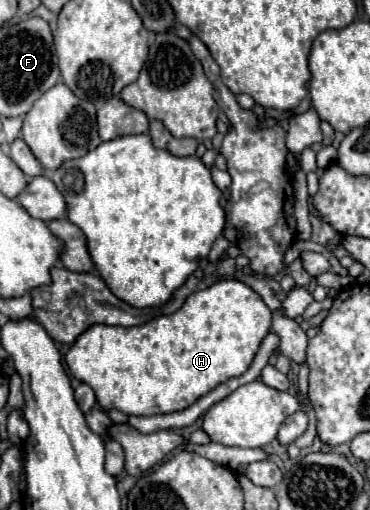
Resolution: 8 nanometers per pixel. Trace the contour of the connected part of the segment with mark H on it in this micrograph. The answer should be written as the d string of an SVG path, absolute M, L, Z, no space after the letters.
M222 279L204 291L192 293L176 313L162 315L144 325L92 325L70 347L66 365L76 379L88 383L94 389L98 405L104 411L118 409L126 415L158 415L158 411L174 413L190 407L198 397L206 395L230 377L242 375L250 367L270 327L272 311L262 301L262 297L256 291L248 289L244 281Z

